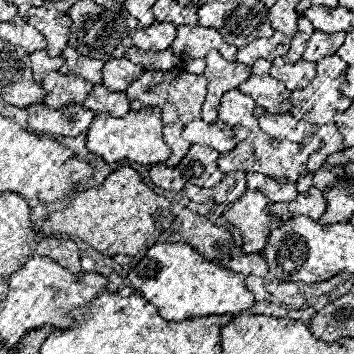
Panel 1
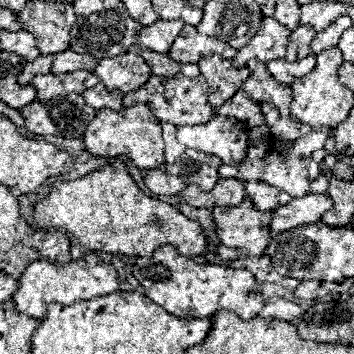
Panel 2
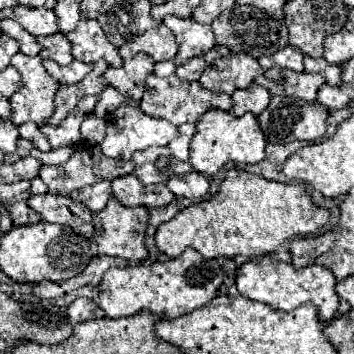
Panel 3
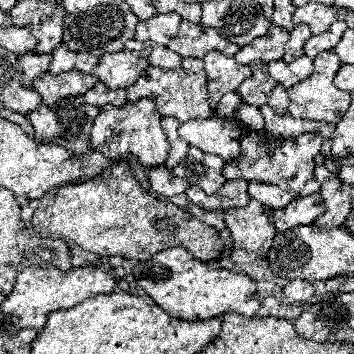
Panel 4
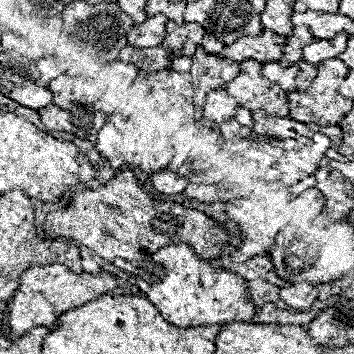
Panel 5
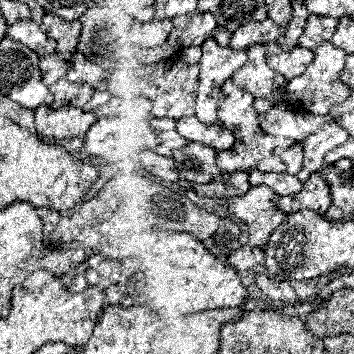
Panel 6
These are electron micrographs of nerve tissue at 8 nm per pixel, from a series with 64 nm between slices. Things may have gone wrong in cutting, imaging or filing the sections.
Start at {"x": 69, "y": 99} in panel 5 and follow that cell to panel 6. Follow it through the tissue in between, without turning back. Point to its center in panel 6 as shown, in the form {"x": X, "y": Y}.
{"x": 74, "y": 95}

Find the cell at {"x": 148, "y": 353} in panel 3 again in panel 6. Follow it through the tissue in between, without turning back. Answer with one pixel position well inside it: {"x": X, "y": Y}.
{"x": 272, "y": 353}

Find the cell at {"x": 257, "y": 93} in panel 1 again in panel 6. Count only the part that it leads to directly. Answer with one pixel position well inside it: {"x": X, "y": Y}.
{"x": 255, "y": 76}

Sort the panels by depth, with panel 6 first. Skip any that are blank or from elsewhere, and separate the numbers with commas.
6, 1, 5, 4, 2, 3

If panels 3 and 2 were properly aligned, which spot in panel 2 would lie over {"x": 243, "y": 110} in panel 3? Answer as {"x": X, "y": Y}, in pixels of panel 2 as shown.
{"x": 109, "y": 106}

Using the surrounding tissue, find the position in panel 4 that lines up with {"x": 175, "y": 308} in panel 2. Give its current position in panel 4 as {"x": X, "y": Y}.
{"x": 177, "y": 310}

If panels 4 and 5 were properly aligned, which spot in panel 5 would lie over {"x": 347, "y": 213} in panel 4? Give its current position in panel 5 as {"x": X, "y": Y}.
{"x": 348, "y": 207}

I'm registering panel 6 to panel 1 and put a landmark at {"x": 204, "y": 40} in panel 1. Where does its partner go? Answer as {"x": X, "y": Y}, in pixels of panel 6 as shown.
{"x": 199, "y": 27}

